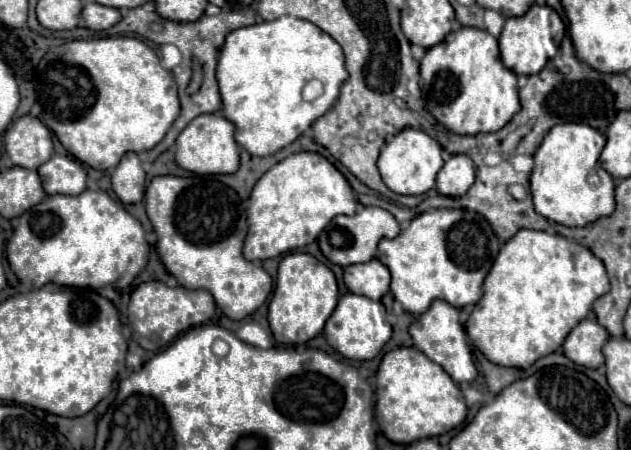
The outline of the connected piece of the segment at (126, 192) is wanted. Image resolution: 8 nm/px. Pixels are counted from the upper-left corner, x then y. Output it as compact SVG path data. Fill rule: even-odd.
M126 153L118 167L112 173L112 189L118 195L118 199L128 205L128 203L138 203L144 197L144 185L146 183L146 173L140 165L140 159L136 153Z

